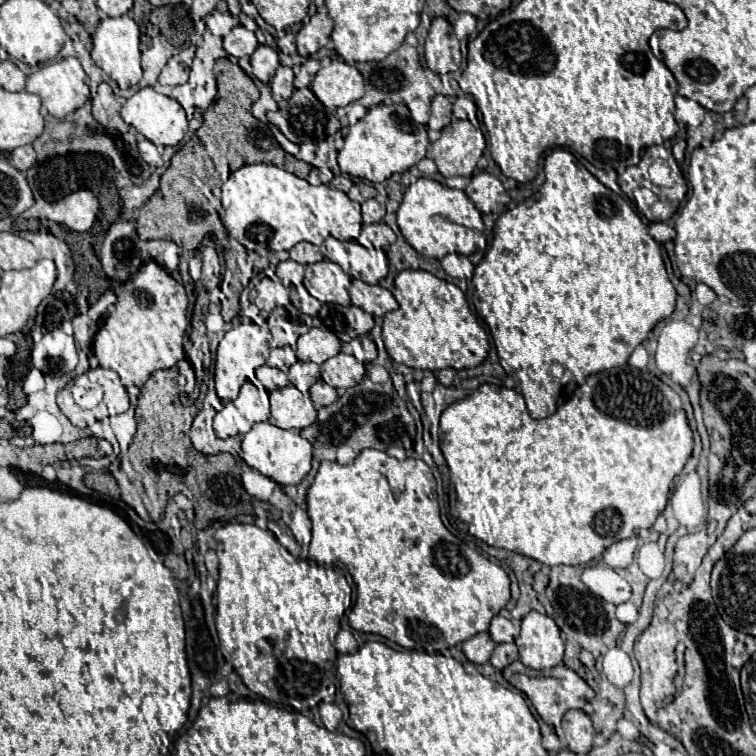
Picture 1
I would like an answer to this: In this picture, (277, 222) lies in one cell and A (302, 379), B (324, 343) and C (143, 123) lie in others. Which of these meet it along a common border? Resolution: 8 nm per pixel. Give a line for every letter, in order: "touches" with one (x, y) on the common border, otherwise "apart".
A: apart
B: apart
C: apart

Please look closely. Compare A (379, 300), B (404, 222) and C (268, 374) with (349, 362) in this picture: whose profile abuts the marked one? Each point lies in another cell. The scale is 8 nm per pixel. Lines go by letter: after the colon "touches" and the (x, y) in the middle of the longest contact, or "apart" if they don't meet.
A: apart
B: apart
C: apart

